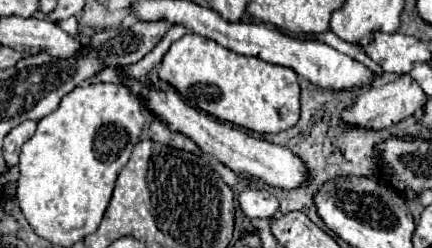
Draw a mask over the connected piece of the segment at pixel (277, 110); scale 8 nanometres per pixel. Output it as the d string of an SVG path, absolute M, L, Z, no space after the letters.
M193 32L171 44L163 56L159 78L169 82L189 104L199 110L259 134L287 130L299 120L301 88L295 70L269 64L259 58L241 56Z

